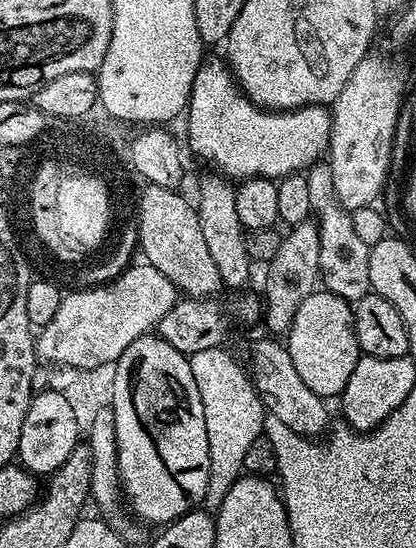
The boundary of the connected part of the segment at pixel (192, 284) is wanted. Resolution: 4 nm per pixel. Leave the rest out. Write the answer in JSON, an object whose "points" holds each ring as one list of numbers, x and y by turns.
{"points":[[147,184,138,197,139,252,144,252,143,260,152,265,166,279,170,279,181,294,189,297,215,298,222,282,218,275,218,267,214,267,214,259,210,259,210,250,206,248,206,238,202,235,202,223,196,214,196,205,188,202,176,189,167,189]]}

